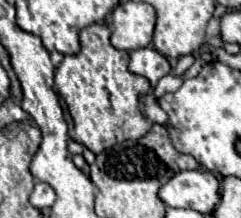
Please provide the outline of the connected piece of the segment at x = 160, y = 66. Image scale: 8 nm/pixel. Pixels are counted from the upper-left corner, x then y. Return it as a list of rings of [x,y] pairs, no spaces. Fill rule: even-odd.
[[[152,46],[134,50],[130,54],[130,66],[128,68],[130,68],[130,72],[148,78],[151,84],[151,91],[162,76],[172,72],[172,66],[170,66],[168,58],[162,56],[160,52],[156,52]]]

